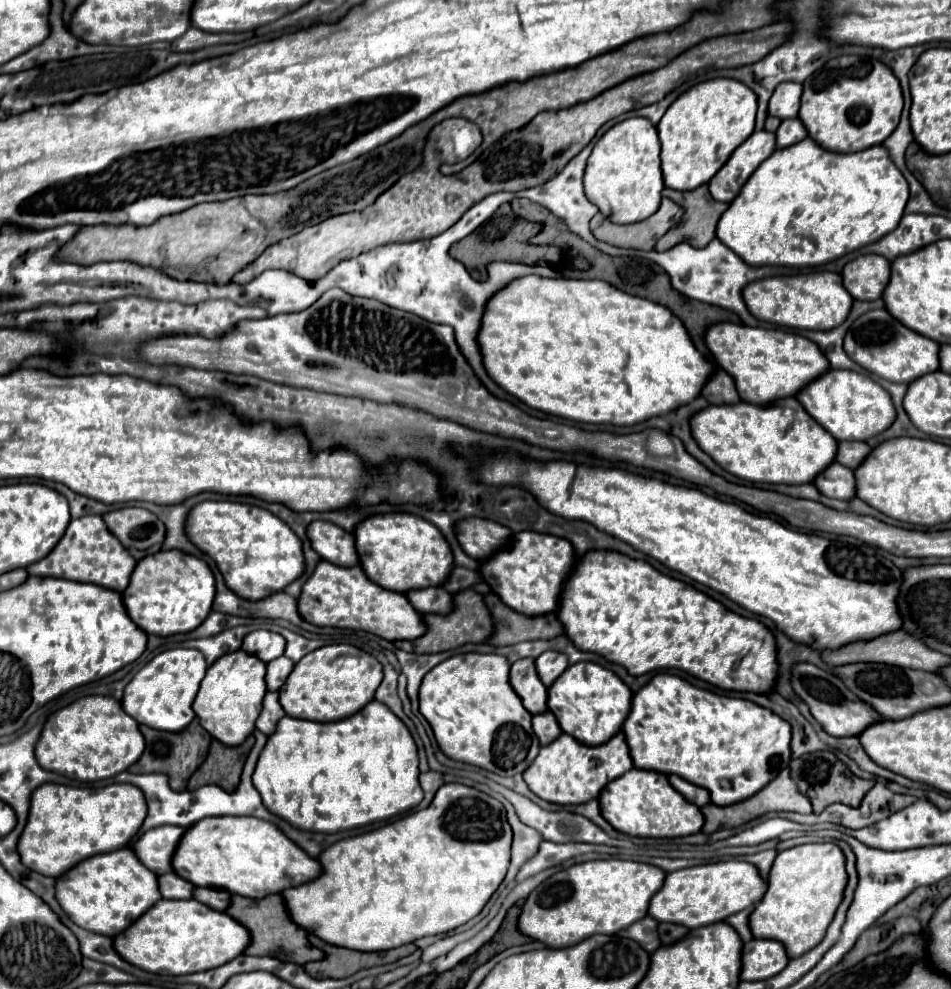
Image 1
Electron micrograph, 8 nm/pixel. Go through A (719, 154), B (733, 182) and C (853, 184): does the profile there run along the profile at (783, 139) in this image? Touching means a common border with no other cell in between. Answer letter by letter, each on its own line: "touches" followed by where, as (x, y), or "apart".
A: apart
B: touches (775, 139)
C: touches (793, 144)

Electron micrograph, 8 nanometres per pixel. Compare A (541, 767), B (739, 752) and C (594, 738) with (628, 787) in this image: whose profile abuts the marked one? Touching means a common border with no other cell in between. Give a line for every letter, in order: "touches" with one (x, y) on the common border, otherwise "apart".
A: touches (613, 780)
B: touches (651, 770)
C: apart

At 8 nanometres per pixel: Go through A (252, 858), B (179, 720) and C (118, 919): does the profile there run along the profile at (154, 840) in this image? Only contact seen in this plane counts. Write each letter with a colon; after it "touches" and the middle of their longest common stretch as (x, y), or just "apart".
A: touches (175, 851)
B: apart
C: touches (141, 862)

